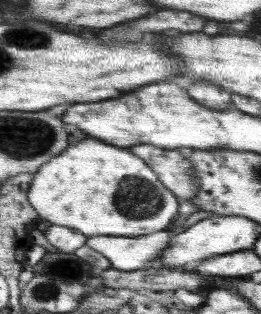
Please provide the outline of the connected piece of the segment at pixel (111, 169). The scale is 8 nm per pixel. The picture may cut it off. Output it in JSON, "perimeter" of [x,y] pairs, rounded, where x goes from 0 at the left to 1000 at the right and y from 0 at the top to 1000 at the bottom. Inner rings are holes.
{"perimeter":[[[322,443],[203,500],[126,557],[103,631],[157,697],[345,752],[529,755],[636,732],[690,653],[540,500],[375,443]]]}

